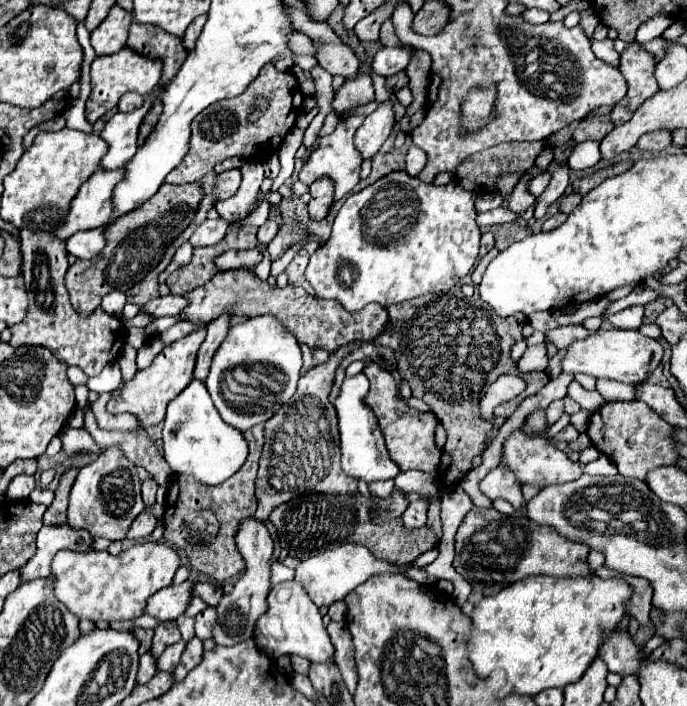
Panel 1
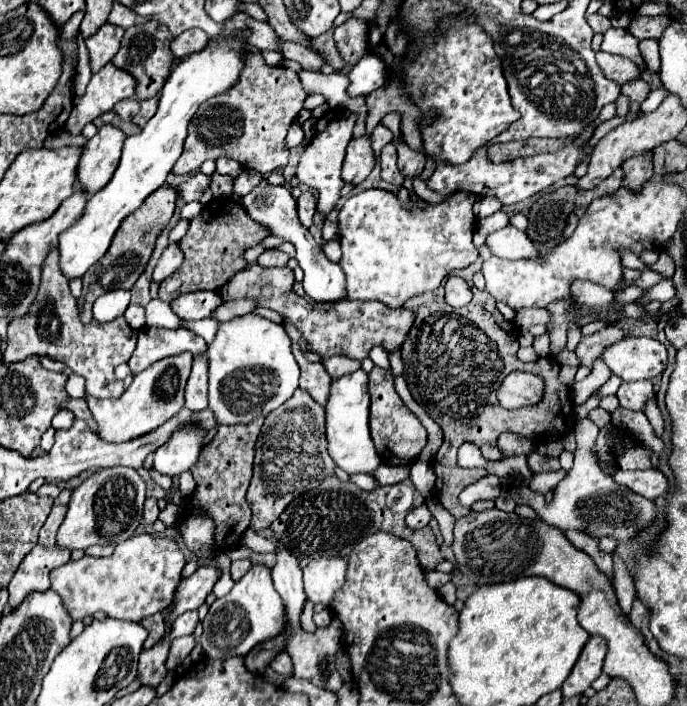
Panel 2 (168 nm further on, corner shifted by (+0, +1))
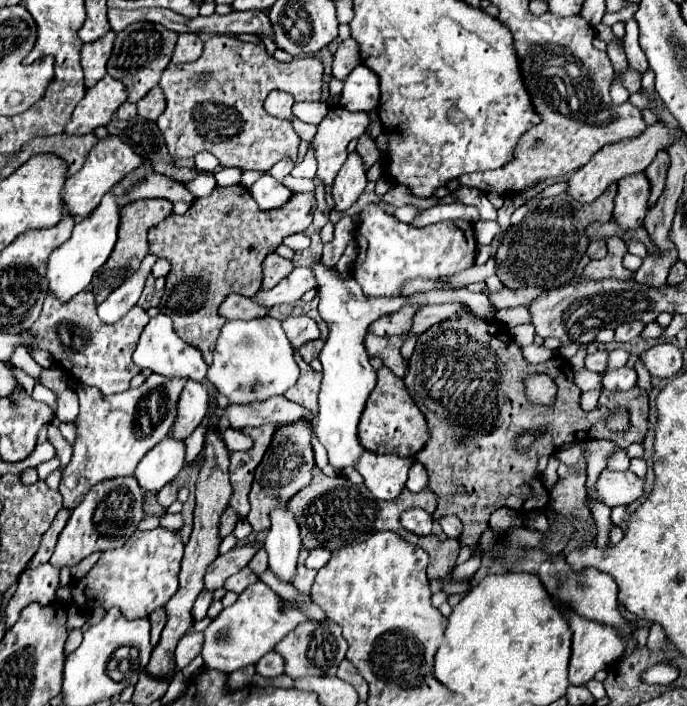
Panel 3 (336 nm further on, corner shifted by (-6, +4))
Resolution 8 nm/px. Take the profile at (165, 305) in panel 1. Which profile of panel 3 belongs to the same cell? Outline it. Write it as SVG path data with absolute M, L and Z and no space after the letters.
M236 293L228 295L218 307L218 315L226 319L252 319L252 317L264 317L266 313L268 313L266 307L260 307L248 297Z

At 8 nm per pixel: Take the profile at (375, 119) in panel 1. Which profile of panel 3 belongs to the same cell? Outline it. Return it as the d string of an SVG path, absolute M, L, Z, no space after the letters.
M354 151L348 155L344 167L340 169L332 185L332 197L336 201L336 209L340 211L348 209L360 197L364 187L366 187L366 167L360 155Z

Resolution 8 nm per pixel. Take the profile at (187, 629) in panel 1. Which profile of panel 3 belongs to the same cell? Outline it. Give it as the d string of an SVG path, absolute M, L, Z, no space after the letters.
M200 593L200 597L194 603L194 609L192 609L194 621L200 621L200 619L206 617L206 611L208 611L210 603L212 603L212 593Z

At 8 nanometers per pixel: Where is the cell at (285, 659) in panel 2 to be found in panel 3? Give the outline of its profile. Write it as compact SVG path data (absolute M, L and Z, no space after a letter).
M272 651L272 653L266 653L258 663L256 663L256 669L260 675L264 677L278 677L284 673L284 657L280 657L280 653Z

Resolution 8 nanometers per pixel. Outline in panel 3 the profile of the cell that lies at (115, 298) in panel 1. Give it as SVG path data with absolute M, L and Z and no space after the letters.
M146 255L138 273L134 273L132 279L128 279L122 287L114 289L114 293L110 293L106 297L106 301L102 305L98 305L98 317L104 323L116 323L118 319L122 319L138 301L142 289L144 289L144 281L146 275L150 273L152 265L156 263L154 255Z

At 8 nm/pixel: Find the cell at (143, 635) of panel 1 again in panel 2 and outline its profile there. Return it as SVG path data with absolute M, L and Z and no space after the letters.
M158 612L158 614L154 614L154 616L146 618L146 620L142 620L140 624L148 630L148 638L146 638L146 642L144 642L144 648L148 650L148 648L152 648L156 642L160 642L162 636L164 636L164 632L166 632L164 616L162 616L162 612Z

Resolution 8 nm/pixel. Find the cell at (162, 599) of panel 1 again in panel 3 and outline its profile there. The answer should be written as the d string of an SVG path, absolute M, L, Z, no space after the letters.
M242 545L236 549L230 549L226 555L218 555L216 561L208 567L204 575L204 591L216 591L224 587L224 581L238 573L242 567L248 565L252 555L256 553L256 547L252 545Z

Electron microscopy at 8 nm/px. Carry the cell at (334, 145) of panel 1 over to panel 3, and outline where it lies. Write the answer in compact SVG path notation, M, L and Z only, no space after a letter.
M340 105L328 109L328 115L322 119L318 133L312 139L318 161L316 179L324 187L334 185L336 173L342 169L348 157L348 143L354 137L360 137L366 131L368 123L370 119L364 111L352 113Z

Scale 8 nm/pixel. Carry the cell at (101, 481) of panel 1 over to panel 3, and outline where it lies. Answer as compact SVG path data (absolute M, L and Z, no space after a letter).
M114 477L96 483L72 511L66 527L58 537L50 563L56 567L72 567L94 551L108 551L124 545L126 539L138 529L138 523L144 519L142 503L144 491L140 489L136 477Z

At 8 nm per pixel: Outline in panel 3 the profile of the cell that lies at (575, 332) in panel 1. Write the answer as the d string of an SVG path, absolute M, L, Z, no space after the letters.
M636 321L634 323L624 323L624 325L616 327L614 341L634 341L640 335L642 329L644 329L642 323L636 323Z

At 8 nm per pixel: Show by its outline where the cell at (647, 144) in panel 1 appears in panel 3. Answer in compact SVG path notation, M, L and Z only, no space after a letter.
M644 171L632 173L618 181L614 219L624 229L636 229L644 223L650 197L650 181Z

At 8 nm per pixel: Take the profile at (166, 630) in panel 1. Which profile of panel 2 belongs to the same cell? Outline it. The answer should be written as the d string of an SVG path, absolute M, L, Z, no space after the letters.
M162 640L158 642L156 646L152 646L150 650L142 652L140 654L140 660L138 660L138 680L142 686L150 686L150 688L156 688L162 678L166 676L166 656L168 656L168 640Z

